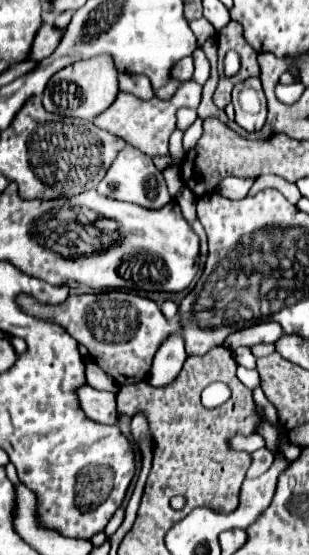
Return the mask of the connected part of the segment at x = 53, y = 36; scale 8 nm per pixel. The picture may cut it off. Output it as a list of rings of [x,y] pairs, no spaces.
[[[43,24],[33,40],[33,46],[29,50],[29,56],[27,60],[35,60],[35,62],[41,62],[43,58],[47,58],[55,46],[59,44],[61,40],[61,30],[57,30],[53,24]]]

